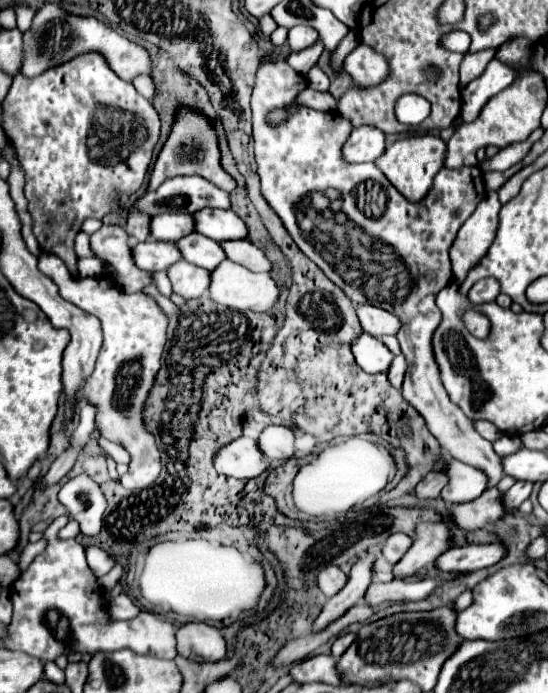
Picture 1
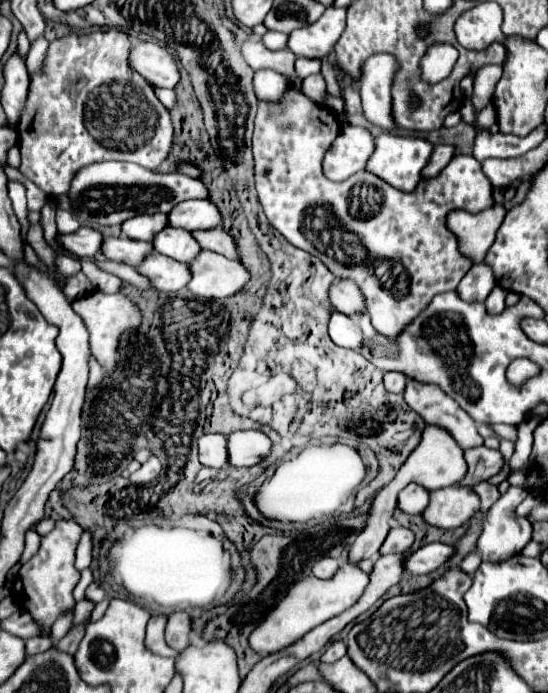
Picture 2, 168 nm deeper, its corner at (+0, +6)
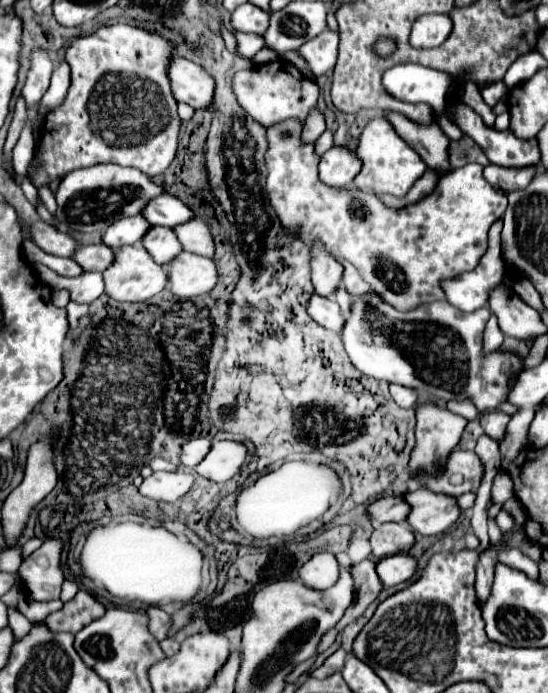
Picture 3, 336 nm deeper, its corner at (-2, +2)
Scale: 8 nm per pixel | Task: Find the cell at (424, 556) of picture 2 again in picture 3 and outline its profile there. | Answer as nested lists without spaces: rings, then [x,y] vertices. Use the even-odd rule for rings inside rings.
[[[392,555],[378,559],[376,573],[384,587],[394,587],[402,581],[408,581],[416,571],[416,559],[408,555]]]

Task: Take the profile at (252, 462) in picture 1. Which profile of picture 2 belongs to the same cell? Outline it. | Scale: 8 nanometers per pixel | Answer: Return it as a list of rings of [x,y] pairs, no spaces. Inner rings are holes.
[[[220,433],[202,435],[198,441],[200,463],[214,469],[228,467],[228,437]]]

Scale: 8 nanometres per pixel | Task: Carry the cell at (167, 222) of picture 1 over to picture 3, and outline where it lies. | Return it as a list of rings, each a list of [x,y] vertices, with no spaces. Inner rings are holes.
[[[138,215],[138,217],[122,217],[120,221],[114,221],[102,235],[102,243],[118,249],[122,245],[134,245],[138,241],[142,241],[146,229],[150,229],[148,221]]]

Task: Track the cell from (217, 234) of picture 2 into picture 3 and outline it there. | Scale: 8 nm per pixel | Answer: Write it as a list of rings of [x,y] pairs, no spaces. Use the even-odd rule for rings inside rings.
[[[194,217],[182,225],[176,225],[174,233],[184,251],[204,255],[204,257],[214,255],[214,241],[210,237],[210,229],[200,217]]]

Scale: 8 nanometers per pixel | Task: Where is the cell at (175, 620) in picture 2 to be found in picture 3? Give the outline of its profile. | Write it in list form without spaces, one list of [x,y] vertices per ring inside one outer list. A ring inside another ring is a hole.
[[[148,607],[146,609],[148,617],[150,617],[150,633],[162,641],[164,637],[168,637],[168,629],[170,629],[170,615],[158,607]]]

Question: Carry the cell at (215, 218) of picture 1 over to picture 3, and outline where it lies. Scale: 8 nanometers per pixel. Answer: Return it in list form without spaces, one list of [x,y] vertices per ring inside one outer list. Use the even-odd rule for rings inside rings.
[[[160,195],[154,201],[148,201],[146,207],[142,209],[142,217],[150,225],[164,225],[164,227],[174,227],[184,221],[190,221],[194,213],[174,195]]]

